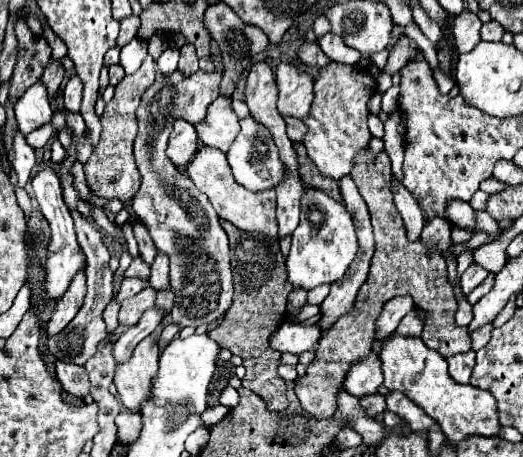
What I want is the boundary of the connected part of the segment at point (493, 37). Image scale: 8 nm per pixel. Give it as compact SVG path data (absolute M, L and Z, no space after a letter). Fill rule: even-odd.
M491 20L489 24L483 24L483 28L481 28L481 40L485 40L485 42L501 42L503 34L505 34L503 26L495 20Z

